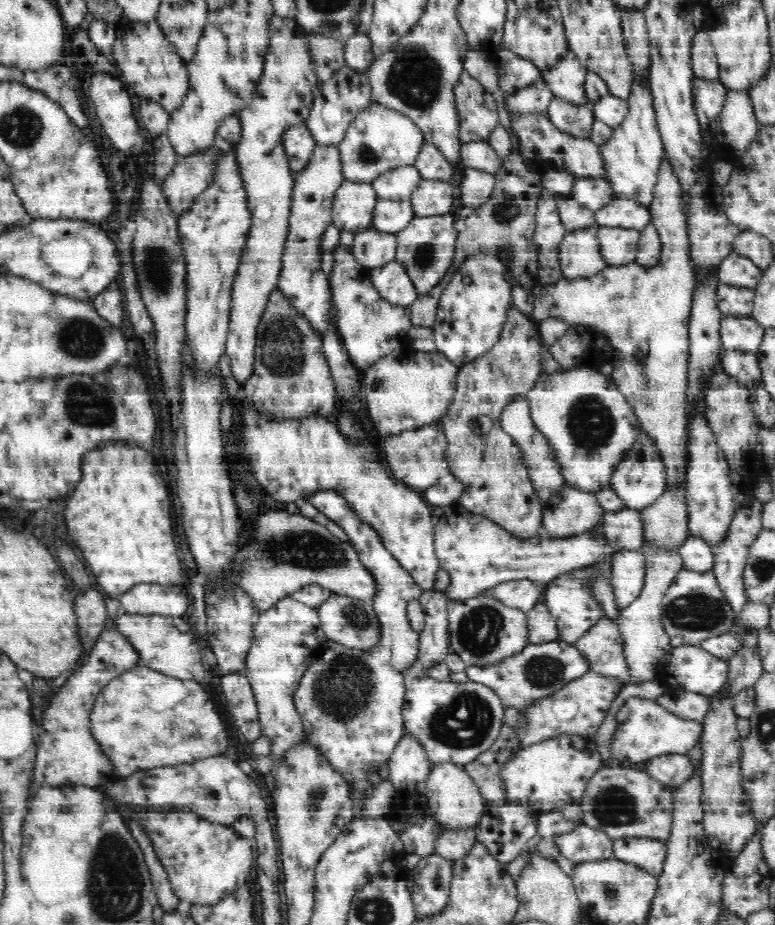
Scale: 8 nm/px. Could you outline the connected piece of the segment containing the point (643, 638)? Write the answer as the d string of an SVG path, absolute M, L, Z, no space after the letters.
M642 545L640 551L647 559L644 586L640 596L619 612L618 626L624 641L623 655L630 671L630 683L644 683L659 679L663 675L665 663L669 660L673 646L662 624L664 595L678 571L683 567L682 557L678 552L663 552Z

